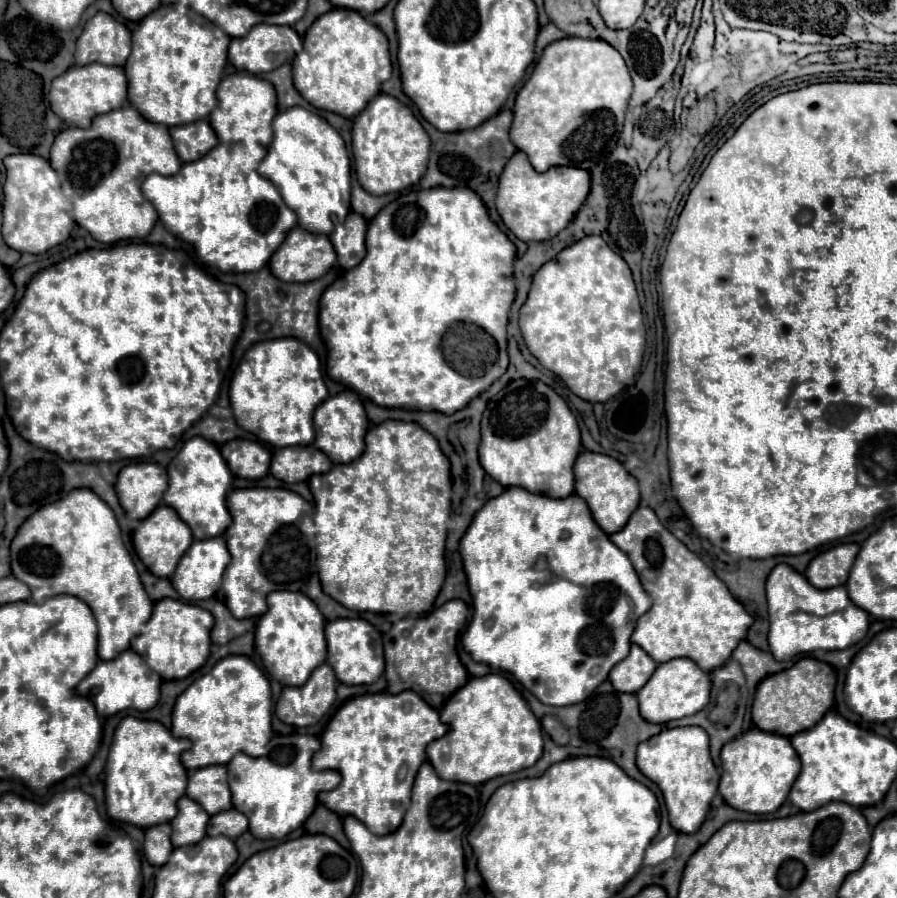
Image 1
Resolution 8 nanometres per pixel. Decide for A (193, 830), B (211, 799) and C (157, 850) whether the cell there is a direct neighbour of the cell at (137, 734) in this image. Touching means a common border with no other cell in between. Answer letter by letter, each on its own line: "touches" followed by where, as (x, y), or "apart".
A: touches (177, 807)
B: touches (187, 783)
C: touches (157, 824)

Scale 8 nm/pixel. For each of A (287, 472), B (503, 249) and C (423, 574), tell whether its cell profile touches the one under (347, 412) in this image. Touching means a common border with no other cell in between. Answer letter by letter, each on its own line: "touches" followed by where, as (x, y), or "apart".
A: touches (323, 452)
B: touches (356, 392)
C: touches (361, 454)

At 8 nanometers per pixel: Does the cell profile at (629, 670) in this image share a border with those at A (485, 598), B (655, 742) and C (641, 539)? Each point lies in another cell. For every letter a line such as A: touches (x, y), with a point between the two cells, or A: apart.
A: touches (618, 661)
B: apart
C: touches (646, 652)

